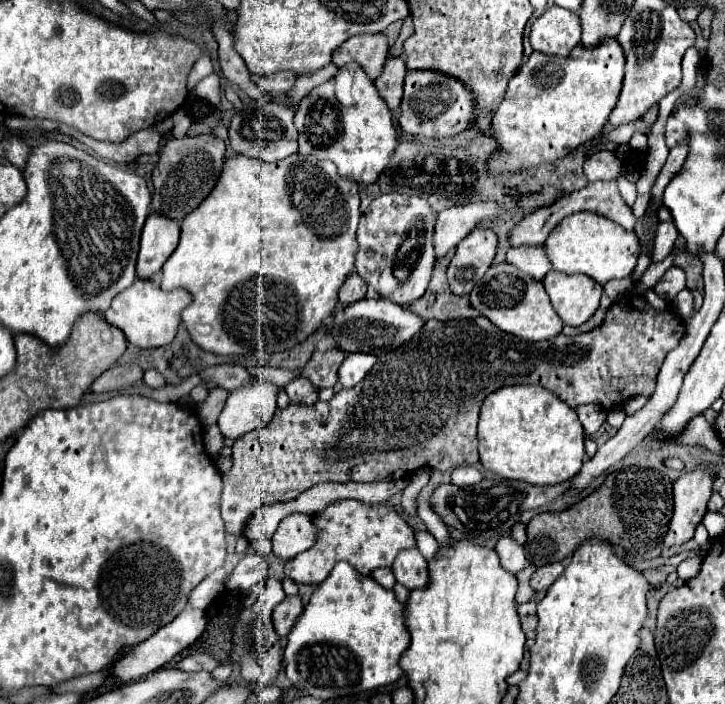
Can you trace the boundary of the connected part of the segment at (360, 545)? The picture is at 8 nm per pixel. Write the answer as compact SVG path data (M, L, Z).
M353 499L337 501L329 505L325 511L317 513L313 521L319 527L317 543L305 553L299 553L297 557L287 561L285 565L287 579L293 579L295 583L319 585L329 577L329 571L339 561L347 561L361 575L371 575L375 569L391 567L401 549L417 547L415 529L387 503L363 505L361 501L353 501Z

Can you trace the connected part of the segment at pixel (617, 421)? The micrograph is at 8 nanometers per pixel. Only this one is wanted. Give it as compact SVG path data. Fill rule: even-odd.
M617 405L617 407L613 407L613 409L607 411L607 423L609 423L611 427L619 429L619 427L623 425L623 421L625 421L625 411L623 411L621 405Z

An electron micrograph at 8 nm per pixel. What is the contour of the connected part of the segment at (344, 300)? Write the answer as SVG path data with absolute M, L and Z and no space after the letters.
M353 271L347 281L341 285L341 291L339 291L339 303L343 307L349 307L353 301L361 301L365 299L365 293L367 293L367 285L365 281Z

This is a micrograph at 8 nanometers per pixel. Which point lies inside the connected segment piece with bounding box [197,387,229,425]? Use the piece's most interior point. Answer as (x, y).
(209, 410)

